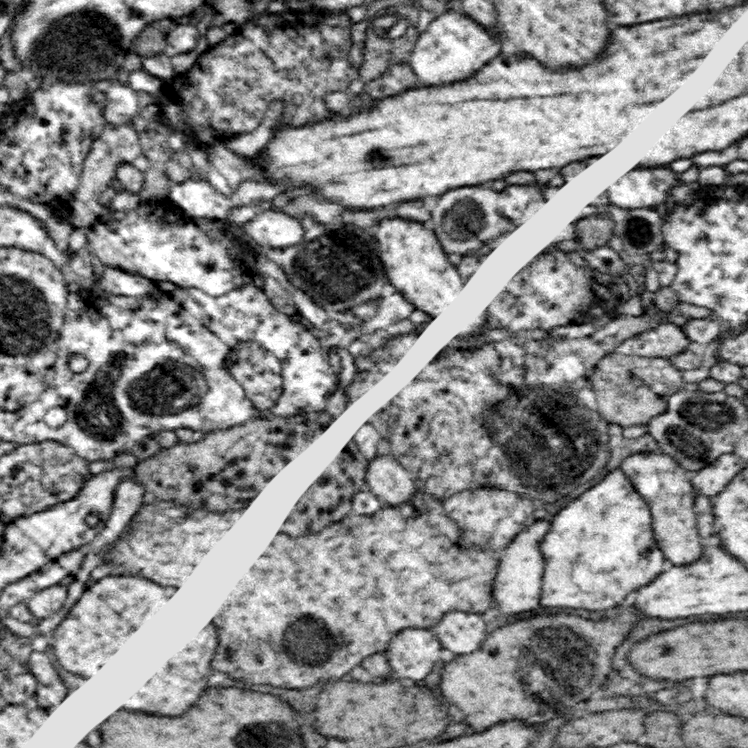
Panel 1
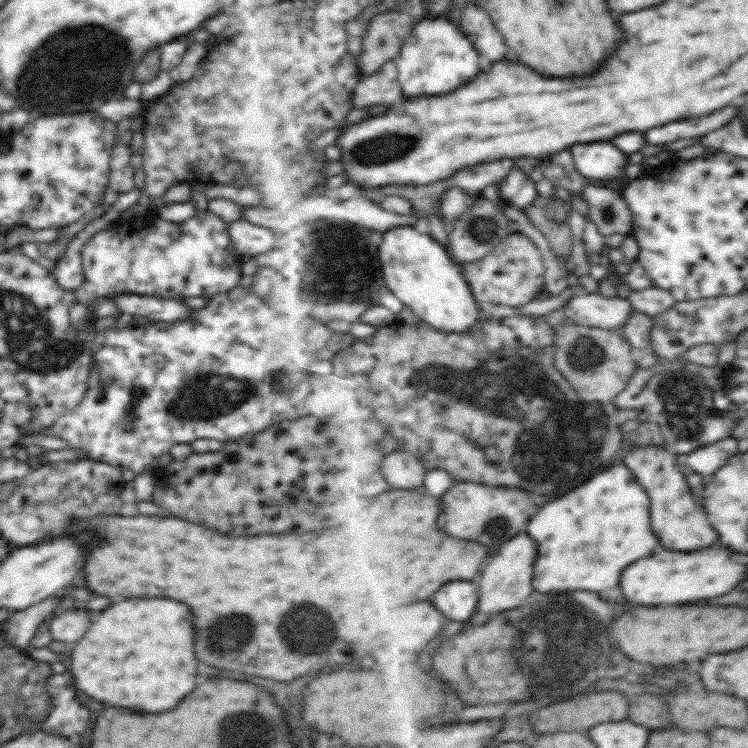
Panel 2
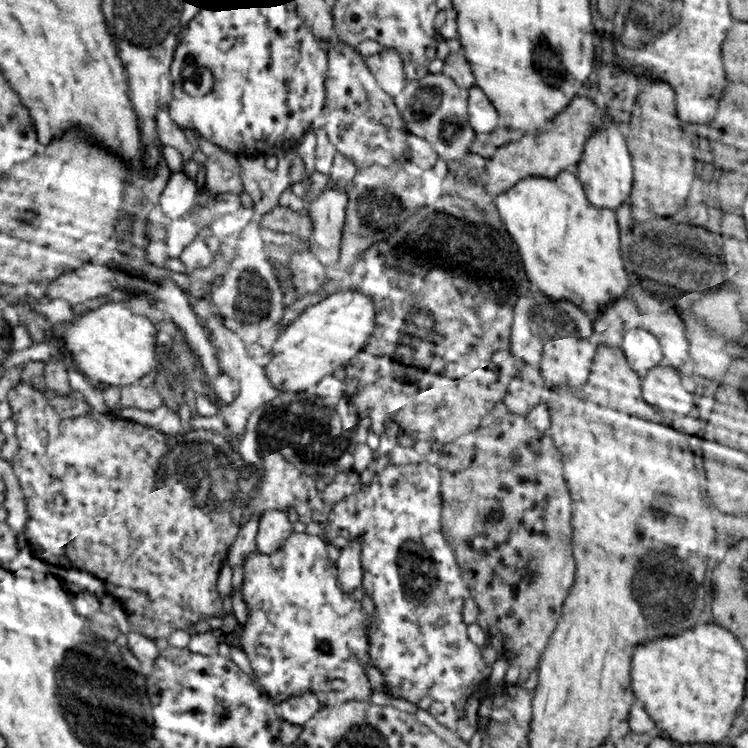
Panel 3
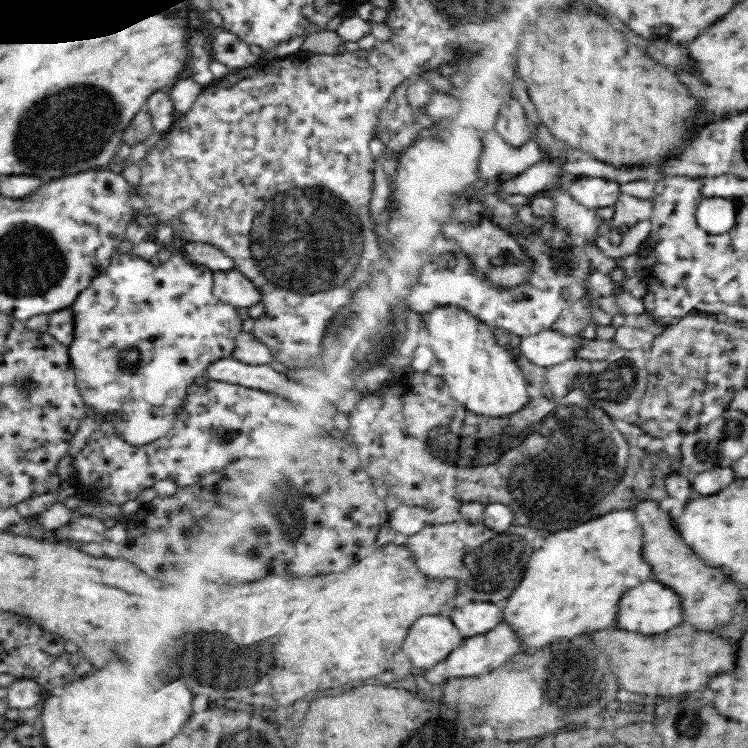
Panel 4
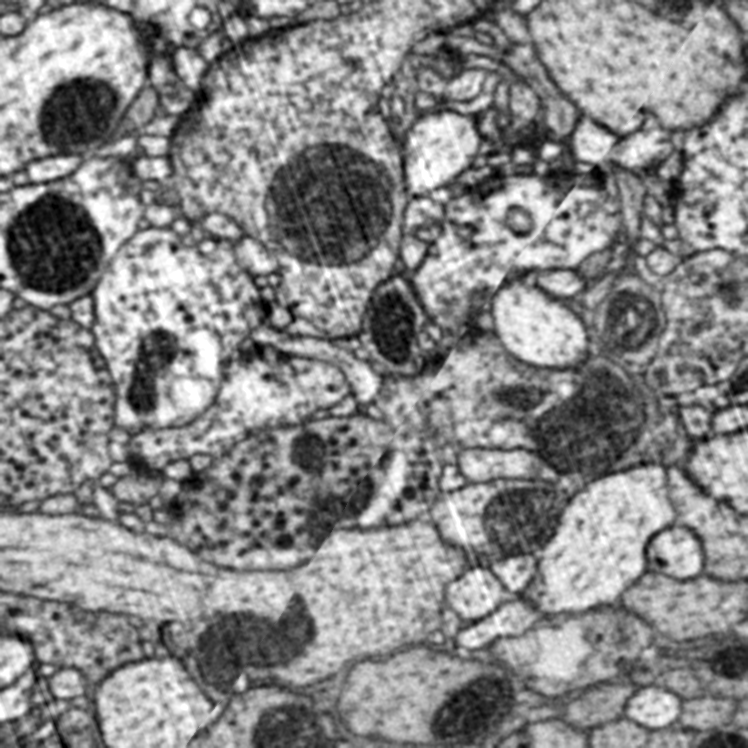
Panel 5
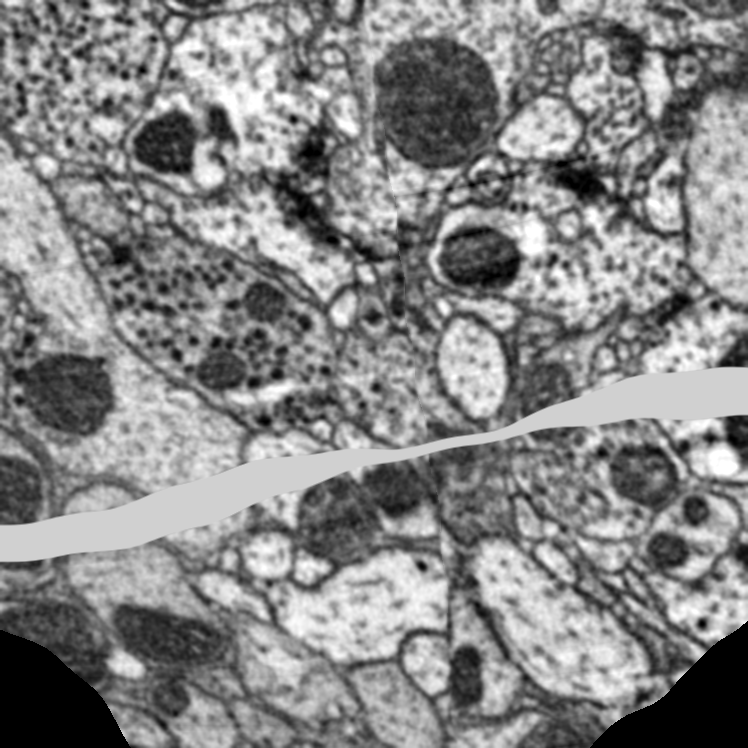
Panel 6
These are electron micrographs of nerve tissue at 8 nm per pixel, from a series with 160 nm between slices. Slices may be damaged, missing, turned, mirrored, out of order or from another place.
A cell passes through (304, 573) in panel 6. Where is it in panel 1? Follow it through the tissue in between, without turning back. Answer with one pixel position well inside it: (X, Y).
(459, 632)

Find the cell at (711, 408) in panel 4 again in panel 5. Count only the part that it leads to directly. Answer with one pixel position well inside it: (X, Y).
(714, 304)

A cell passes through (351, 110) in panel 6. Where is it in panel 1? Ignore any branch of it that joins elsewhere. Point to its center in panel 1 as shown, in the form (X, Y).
(269, 230)

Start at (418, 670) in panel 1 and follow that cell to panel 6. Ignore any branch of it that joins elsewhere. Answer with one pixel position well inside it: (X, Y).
(267, 554)

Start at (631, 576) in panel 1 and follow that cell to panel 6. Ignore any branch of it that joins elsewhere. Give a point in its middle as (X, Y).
(361, 612)

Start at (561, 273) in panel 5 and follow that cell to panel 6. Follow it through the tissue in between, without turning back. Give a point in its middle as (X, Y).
(502, 316)

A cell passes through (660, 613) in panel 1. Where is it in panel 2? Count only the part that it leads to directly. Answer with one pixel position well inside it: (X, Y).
(669, 578)

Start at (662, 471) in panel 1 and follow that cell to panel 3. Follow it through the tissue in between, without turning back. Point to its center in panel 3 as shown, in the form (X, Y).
(559, 149)

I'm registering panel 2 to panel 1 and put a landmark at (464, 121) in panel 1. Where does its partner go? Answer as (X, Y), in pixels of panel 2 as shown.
(454, 119)

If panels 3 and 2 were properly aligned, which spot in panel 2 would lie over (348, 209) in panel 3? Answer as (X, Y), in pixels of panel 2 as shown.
(571, 317)

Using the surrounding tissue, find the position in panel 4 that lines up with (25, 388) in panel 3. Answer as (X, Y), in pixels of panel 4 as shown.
(397, 71)

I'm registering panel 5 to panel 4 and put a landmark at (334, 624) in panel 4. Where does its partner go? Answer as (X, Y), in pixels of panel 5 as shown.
(378, 595)

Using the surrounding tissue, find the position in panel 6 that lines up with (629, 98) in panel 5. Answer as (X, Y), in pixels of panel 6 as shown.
(726, 208)

